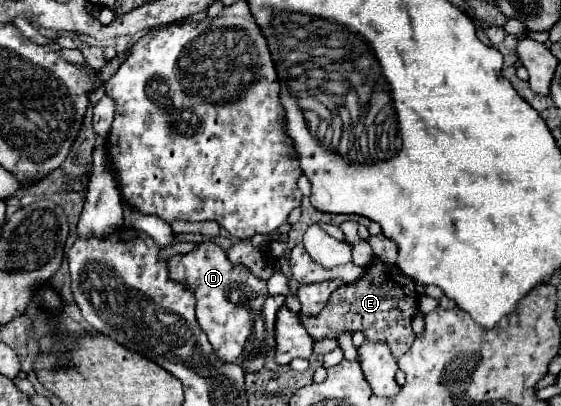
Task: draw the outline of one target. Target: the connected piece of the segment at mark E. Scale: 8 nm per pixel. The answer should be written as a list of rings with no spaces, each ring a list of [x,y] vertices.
[[[374,258],[360,280],[340,286],[332,292],[326,310],[322,310],[318,316],[302,316],[302,322],[308,330],[308,334],[314,340],[324,338],[338,338],[342,332],[362,332],[364,340],[370,342],[384,342],[392,350],[394,358],[400,358],[414,342],[416,334],[412,332],[412,316],[418,310],[418,292],[416,282],[402,274],[396,264],[386,264],[380,258]]]

